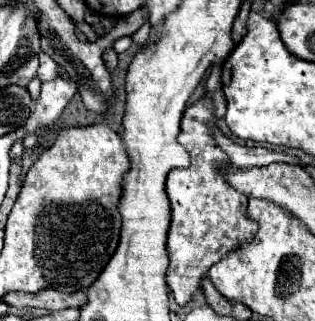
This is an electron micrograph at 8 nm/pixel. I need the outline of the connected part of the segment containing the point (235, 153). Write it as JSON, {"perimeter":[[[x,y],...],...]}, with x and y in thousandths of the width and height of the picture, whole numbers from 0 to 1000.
{"perimeter":[[[695,402],[676,408],[676,433],[714,470],[714,483],[733,495],[733,508],[759,514],[759,520],[841,520],[873,502],[949,514],[949,502],[937,489],[905,483],[905,477],[879,477],[879,470],[860,470],[841,458],[765,458],[765,452],[740,445],[727,427],[714,427]]]}

